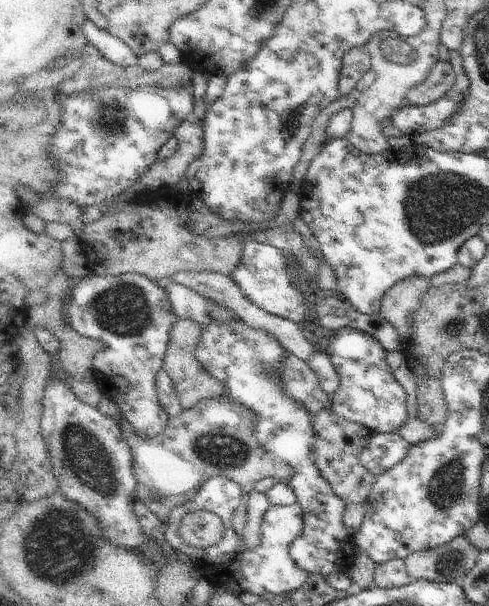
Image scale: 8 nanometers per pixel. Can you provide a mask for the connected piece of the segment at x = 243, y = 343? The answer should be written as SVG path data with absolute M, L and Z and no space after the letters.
M242 320L208 325L201 347L197 350L197 357L213 377L227 382L228 395L257 414L257 436L272 458L276 462L295 466L297 473L291 485L307 512L307 526L292 546L291 553L304 570L328 578L334 573L348 572L360 551L356 536L345 523L349 504L339 496L334 485L324 478L316 462L317 432L311 411L304 403L287 394L283 362L291 354L274 334L266 329L249 327Z

